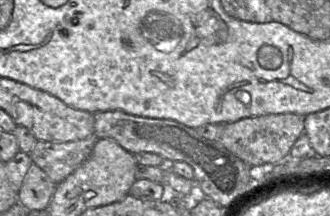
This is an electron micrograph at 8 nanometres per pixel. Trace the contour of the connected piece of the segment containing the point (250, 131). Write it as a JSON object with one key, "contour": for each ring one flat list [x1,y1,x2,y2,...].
{"contour":[[294,113,248,117,222,125,219,142,250,167,277,163,289,156,292,146,304,133,304,127,305,116]]}

